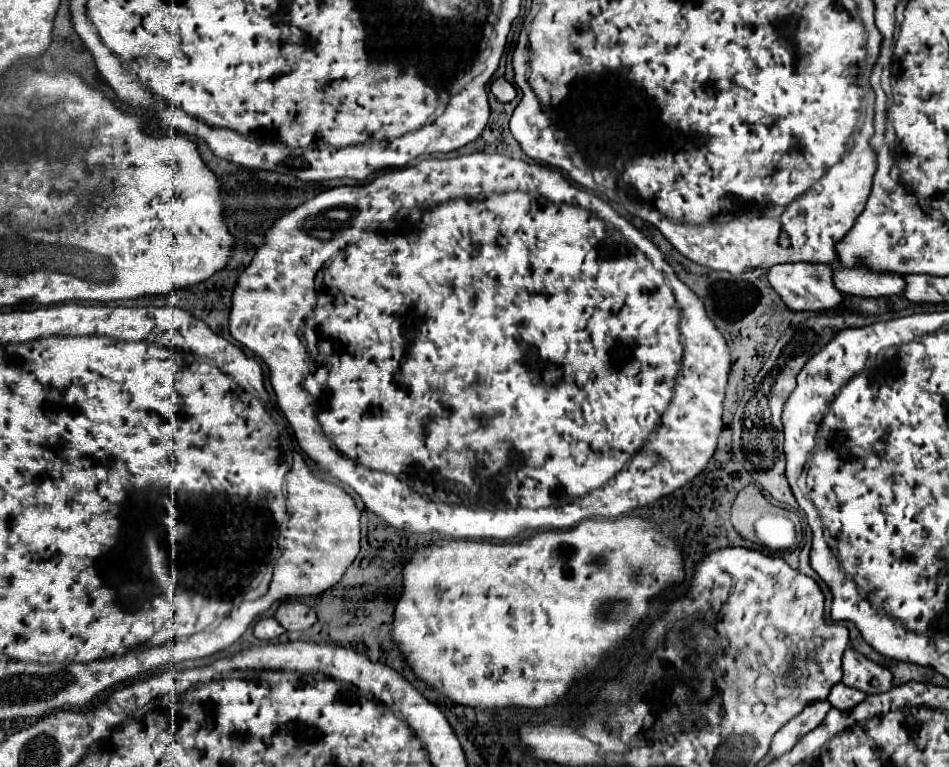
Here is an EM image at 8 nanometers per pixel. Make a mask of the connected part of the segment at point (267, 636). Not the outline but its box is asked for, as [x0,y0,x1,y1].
[254,618,284,640]

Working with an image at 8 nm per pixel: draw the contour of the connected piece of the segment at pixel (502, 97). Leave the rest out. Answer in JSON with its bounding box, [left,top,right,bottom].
[490,78,516,102]

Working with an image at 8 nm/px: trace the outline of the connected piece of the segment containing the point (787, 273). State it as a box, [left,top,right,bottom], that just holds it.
[768,262,842,310]

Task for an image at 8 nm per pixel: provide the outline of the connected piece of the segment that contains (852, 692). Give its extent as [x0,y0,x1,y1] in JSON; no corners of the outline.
[828,682,866,712]

